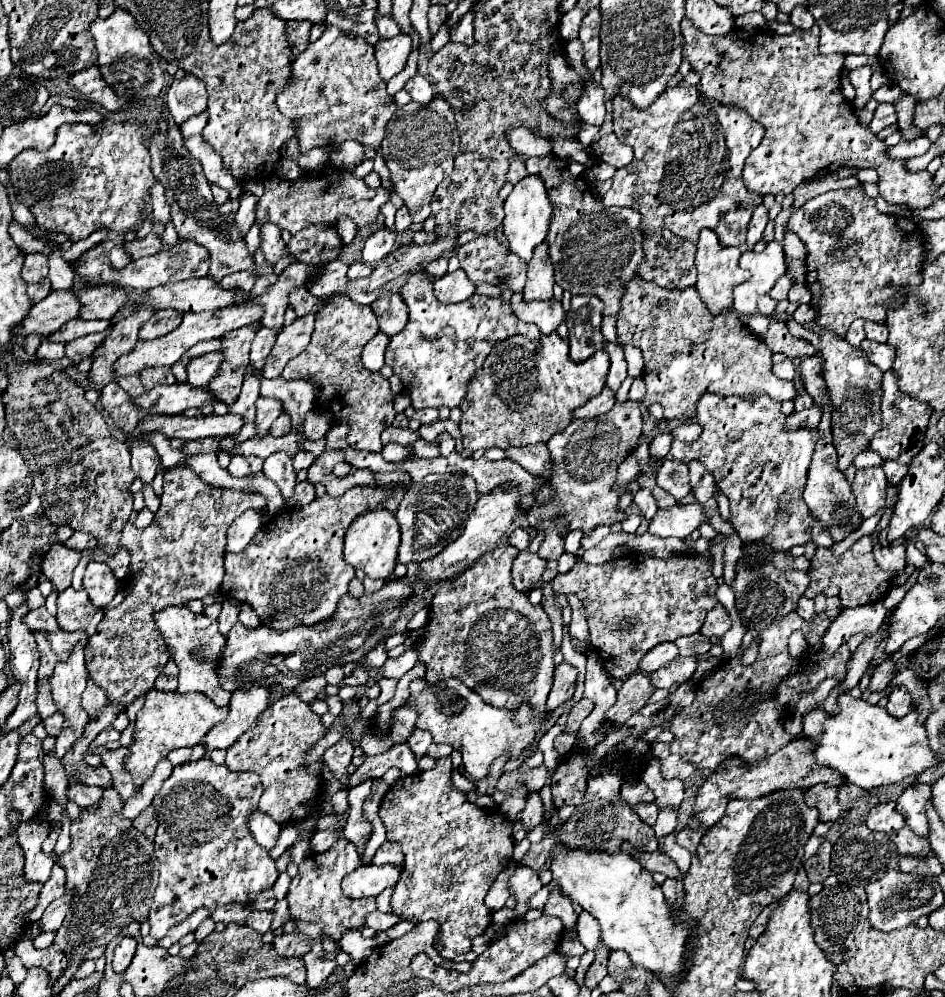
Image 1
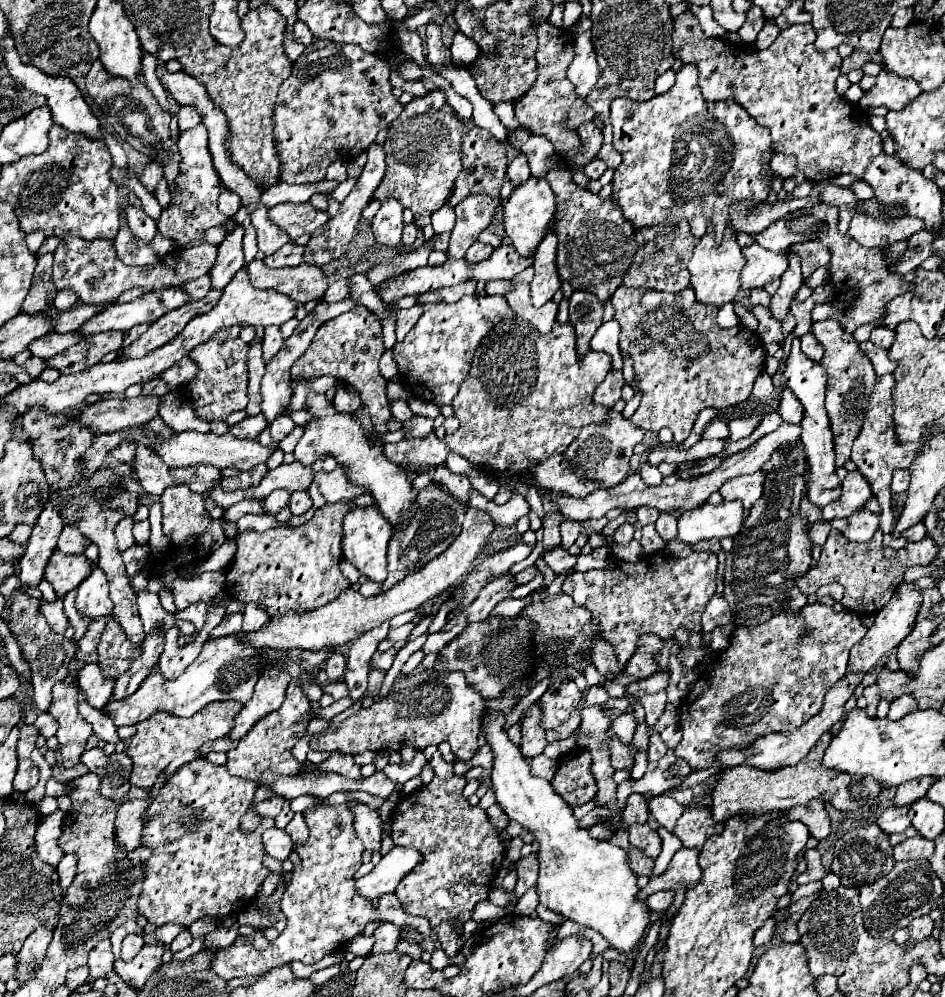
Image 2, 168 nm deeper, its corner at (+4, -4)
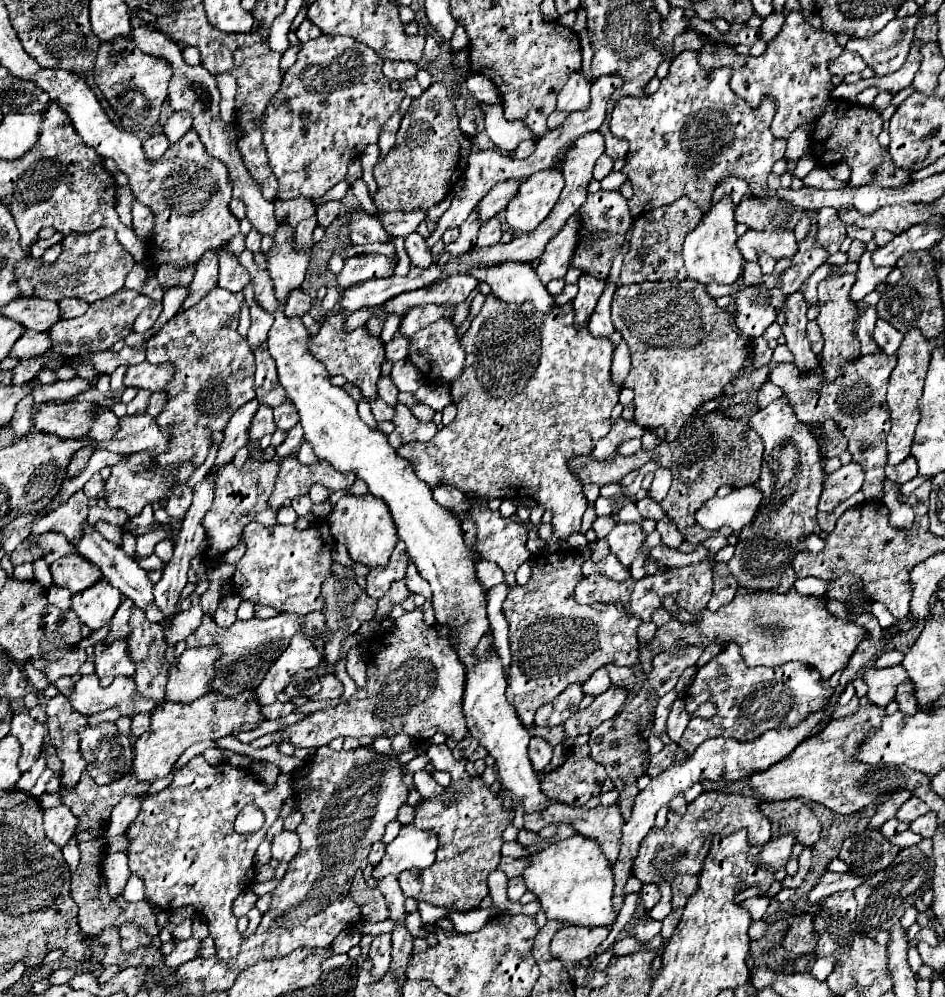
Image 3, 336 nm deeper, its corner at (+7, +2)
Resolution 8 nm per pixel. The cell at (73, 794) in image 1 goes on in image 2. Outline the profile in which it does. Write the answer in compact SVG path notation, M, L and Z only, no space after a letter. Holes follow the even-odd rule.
M50 779L50 781L46 783L46 795L52 795L52 797L62 797L62 795L68 795L68 793L70 793L68 785L62 785L62 783L54 781L54 779Z

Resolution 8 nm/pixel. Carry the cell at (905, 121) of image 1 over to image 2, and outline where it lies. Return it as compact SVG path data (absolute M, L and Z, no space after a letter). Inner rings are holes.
M884 69L878 75L876 85L860 99L860 107L866 109L884 106L890 111L900 111L920 93L920 85L916 85L912 79L900 79L898 75L892 75L892 71Z

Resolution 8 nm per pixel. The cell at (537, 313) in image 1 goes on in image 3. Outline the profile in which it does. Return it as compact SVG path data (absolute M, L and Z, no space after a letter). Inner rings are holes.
M511 261L501 265L473 267L469 269L469 275L477 281L485 281L491 287L491 293L505 303L533 301L535 309L541 313L549 313L555 303L553 295L549 295L531 263Z

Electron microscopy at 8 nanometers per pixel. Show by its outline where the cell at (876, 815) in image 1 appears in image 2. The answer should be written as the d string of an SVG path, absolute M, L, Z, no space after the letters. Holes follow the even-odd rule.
M888 807L876 821L876 825L886 833L886 835L892 835L892 833L902 833L910 827L910 819L906 815L908 807Z

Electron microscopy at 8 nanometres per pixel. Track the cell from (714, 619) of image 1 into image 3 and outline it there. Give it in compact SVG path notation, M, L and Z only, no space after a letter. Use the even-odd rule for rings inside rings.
M725 563L713 565L713 597L707 605L709 611L717 611L719 607L727 605L737 591L737 579L731 575L729 567Z

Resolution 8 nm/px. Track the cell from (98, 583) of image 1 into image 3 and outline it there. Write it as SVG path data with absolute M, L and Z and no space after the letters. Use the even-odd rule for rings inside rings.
M105 579L81 593L75 593L71 599L71 609L91 631L105 627L119 605L121 593L117 593L117 589L113 589Z

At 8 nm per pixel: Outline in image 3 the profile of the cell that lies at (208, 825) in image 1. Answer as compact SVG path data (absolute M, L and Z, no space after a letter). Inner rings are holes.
M197 755L185 767L181 767L173 773L171 783L163 791L147 797L143 801L139 817L129 825L131 829L127 829L127 839L131 839L129 847L125 849L125 855L129 857L129 869L131 869L131 873L135 873L137 877L141 877L145 881L149 901L161 911L175 911L179 907L193 905L207 919L209 933L217 945L217 957L223 961L235 957L241 947L241 933L237 931L237 917L233 913L229 913L229 909L233 907L233 901L237 899L237 895L241 891L245 891L249 887L249 883L253 881L255 851L257 851L259 843L265 839L267 829L275 823L283 801L291 795L293 795L293 789L291 789L289 773L281 773L275 789L269 789L249 769L233 767L227 761L211 767L201 755ZM249 803L257 805L265 813L265 823L255 833L239 835L239 833L235 833L233 823L235 823L239 811Z

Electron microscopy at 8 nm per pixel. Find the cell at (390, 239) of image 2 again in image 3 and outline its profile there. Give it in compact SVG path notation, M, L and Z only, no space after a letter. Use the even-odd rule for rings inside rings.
M415 209L409 213L389 213L389 215L381 217L381 221L391 237L399 237L399 235L405 237L405 235L415 233L419 223L425 221L425 217L427 217L427 213L423 209Z

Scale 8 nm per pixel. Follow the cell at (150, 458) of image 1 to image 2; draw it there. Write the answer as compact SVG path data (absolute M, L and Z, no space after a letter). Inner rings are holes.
M122 443L118 445L112 455L120 461L120 463L126 463L126 465L134 465L134 453L136 453L136 445L134 443Z

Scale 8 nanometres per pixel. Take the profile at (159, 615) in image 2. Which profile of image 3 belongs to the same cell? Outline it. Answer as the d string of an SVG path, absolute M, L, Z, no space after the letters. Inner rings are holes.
M89 523L83 525L83 527L85 527L85 531L83 531L81 541L77 543L77 553L79 553L81 557L85 557L87 561L91 561L93 565L97 565L97 567L101 569L103 577L105 577L113 587L117 587L125 597L133 599L133 603L135 603L139 609L143 609L143 613L145 613L145 617L147 617L149 621L155 621L155 623L157 623L157 621L163 621L163 613L161 613L161 609L159 609L159 607L155 605L155 601L153 601L153 583L149 581L147 571L141 569L141 567L137 565L137 561L129 559L119 545L105 541L105 539L101 537L101 533L97 533Z

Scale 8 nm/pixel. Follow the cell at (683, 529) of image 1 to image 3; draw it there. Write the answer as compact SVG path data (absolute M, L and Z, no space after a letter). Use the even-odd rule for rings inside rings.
M755 485L739 487L725 497L709 499L697 511L695 519L703 529L709 529L709 531L715 531L721 527L731 527L733 531L741 531L745 525L753 523L759 511L761 499L763 499L763 493Z

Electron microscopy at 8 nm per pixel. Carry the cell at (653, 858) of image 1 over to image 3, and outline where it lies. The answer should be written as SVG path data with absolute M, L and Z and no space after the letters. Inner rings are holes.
M549 799L547 801L547 807L545 809L535 809L531 813L525 813L525 829L529 831L541 831L543 827L551 825L551 823L567 823L575 829L575 833L581 833L583 837L589 837L589 839L595 839L605 857L609 861L617 861L619 857L619 847L621 847L621 827L623 827L623 817L621 817L621 811L617 805L613 807L603 807L603 805L597 805L593 809L585 809L585 807L569 807L557 799Z

